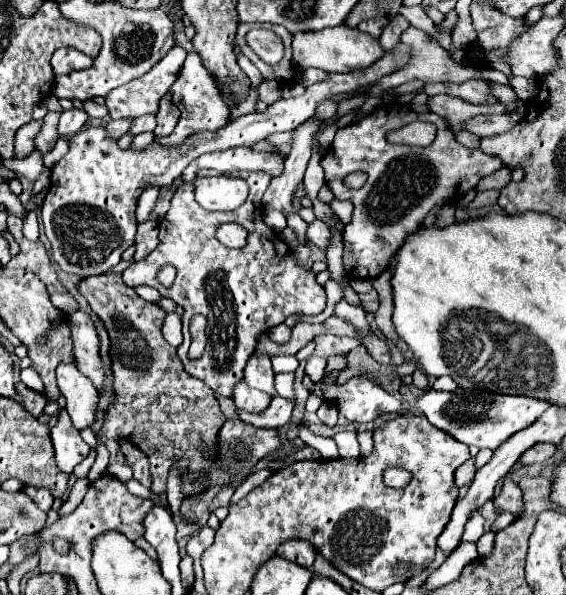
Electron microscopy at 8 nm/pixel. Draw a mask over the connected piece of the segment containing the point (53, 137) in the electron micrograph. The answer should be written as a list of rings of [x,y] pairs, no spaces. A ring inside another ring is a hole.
[[[48,111],[46,117],[42,119],[42,127],[40,127],[40,131],[38,131],[35,138],[37,139],[35,144],[41,152],[50,151],[54,147],[54,143],[58,141],[60,135],[56,131],[56,125],[58,125],[60,115],[61,112]]]

